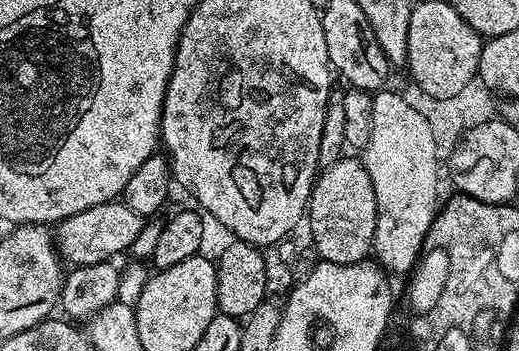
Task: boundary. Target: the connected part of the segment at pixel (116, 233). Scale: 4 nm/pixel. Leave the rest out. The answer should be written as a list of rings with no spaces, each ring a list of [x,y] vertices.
[[[121,201],[97,204],[76,215],[57,222],[54,229],[55,248],[62,259],[71,266],[92,266],[94,263],[117,258],[117,254],[127,252],[145,225],[145,218],[132,211]]]

